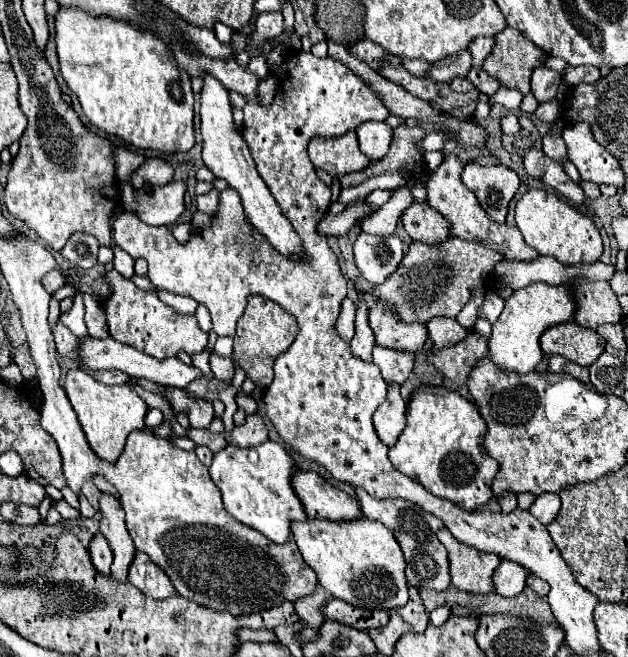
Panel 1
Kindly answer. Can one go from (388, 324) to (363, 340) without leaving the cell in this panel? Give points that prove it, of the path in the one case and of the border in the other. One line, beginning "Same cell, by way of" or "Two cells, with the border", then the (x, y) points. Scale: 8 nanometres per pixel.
Two cells, with the border (364, 293), (366, 303), (369, 305), (369, 324), (371, 330), (373, 330), (374, 332), (376, 345)

